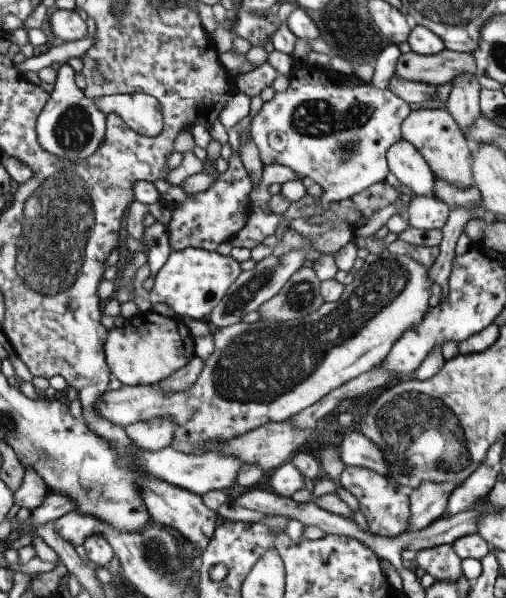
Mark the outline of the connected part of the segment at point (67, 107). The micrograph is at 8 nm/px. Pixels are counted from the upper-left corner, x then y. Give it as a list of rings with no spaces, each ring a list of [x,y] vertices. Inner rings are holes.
[[[69,63],[60,65],[56,71],[53,90],[36,117],[37,144],[49,154],[69,161],[80,161],[95,153],[103,140],[106,114],[94,106],[92,100],[75,86],[74,70]]]

